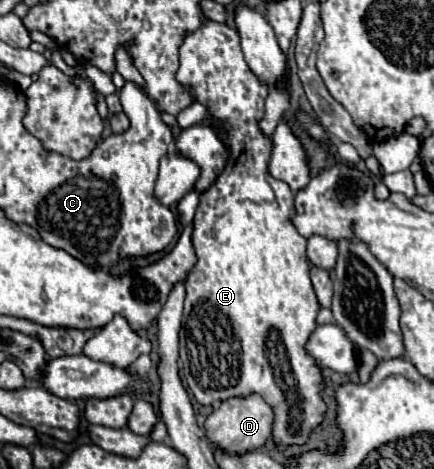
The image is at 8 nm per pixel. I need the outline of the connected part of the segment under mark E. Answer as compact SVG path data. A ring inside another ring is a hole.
M203 19L201 27L193 33L187 33L183 37L183 43L179 47L179 61L181 61L181 67L177 71L177 81L189 89L189 95L193 97L193 101L201 103L207 107L207 115L213 117L217 123L213 123L213 127L217 129L217 135L219 139L223 141L223 145L227 147L229 151L229 159L227 159L227 165L225 169L221 171L221 175L215 179L215 183L203 191L199 195L199 207L195 211L195 219L193 219L193 235L191 235L191 241L193 241L193 247L195 247L195 253L197 253L197 263L193 265L193 269L189 271L187 275L187 297L185 297L185 311L183 311L183 325L181 325L181 331L179 331L179 339L181 339L181 365L183 365L183 377L187 379L187 385L189 389L193 391L195 399L201 403L201 405L211 405L215 401L225 401L229 397L245 397L249 393L259 393L273 409L275 409L275 423L273 423L273 437L277 443L283 443L283 445L303 445L307 441L307 435L309 435L309 429L319 425L321 419L323 419L323 413L325 413L325 405L321 401L321 389L323 389L323 379L321 379L321 371L319 367L315 365L315 359L307 355L305 351L305 343L307 343L307 337L315 331L317 323L315 323L315 317L317 317L317 311L319 311L319 303L315 301L315 291L311 289L311 279L309 279L309 261L307 261L307 255L305 255L305 245L307 245L307 239L301 237L295 229L295 225L291 223L291 217L295 215L295 205L293 205L293 197L295 193L291 191L291 187L285 183L285 181L279 181L275 177L269 175L267 171L267 165L269 165L269 157L271 157L271 149L273 149L273 141L269 135L265 135L261 129L259 129L259 121L263 119L265 115L265 99L267 99L267 93L269 93L269 87L249 69L245 57L243 57L243 51L239 49L239 35L235 33L233 27L229 27L227 23L217 23L217 21L211 21L211 19Z

